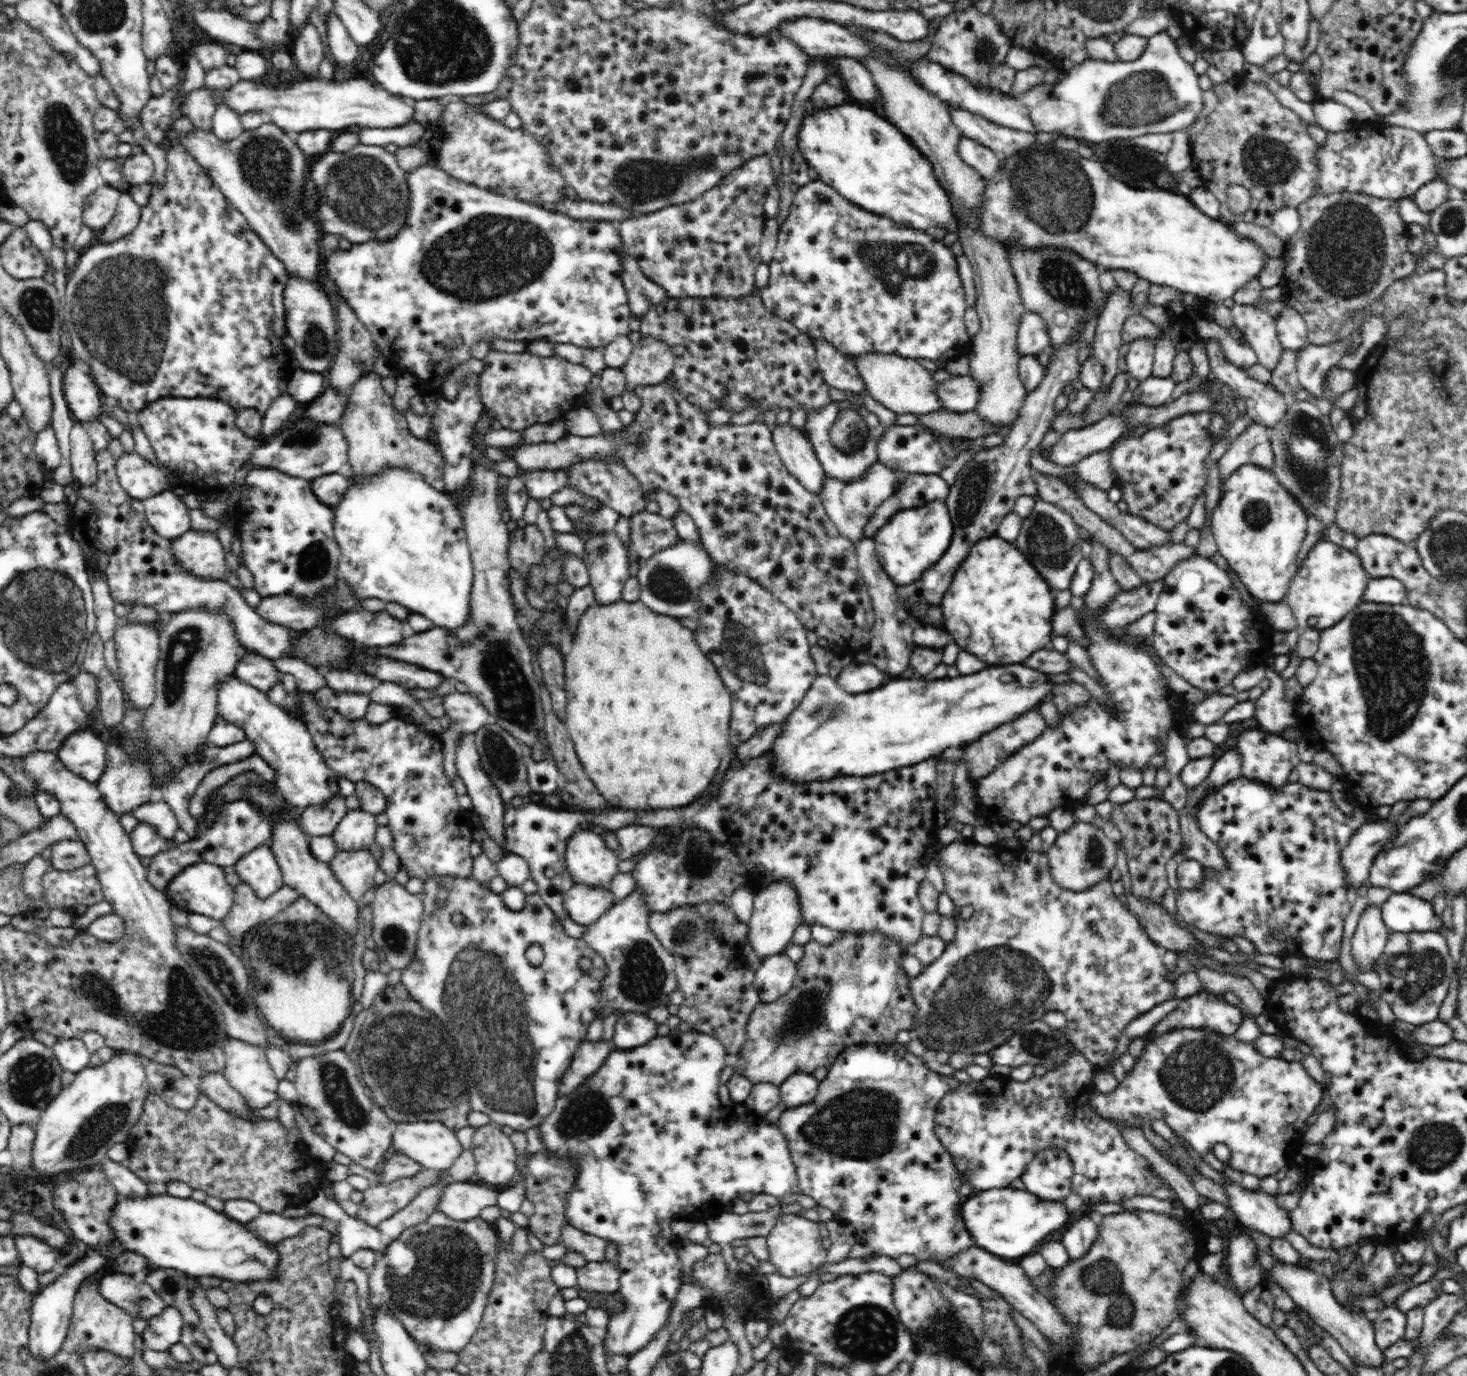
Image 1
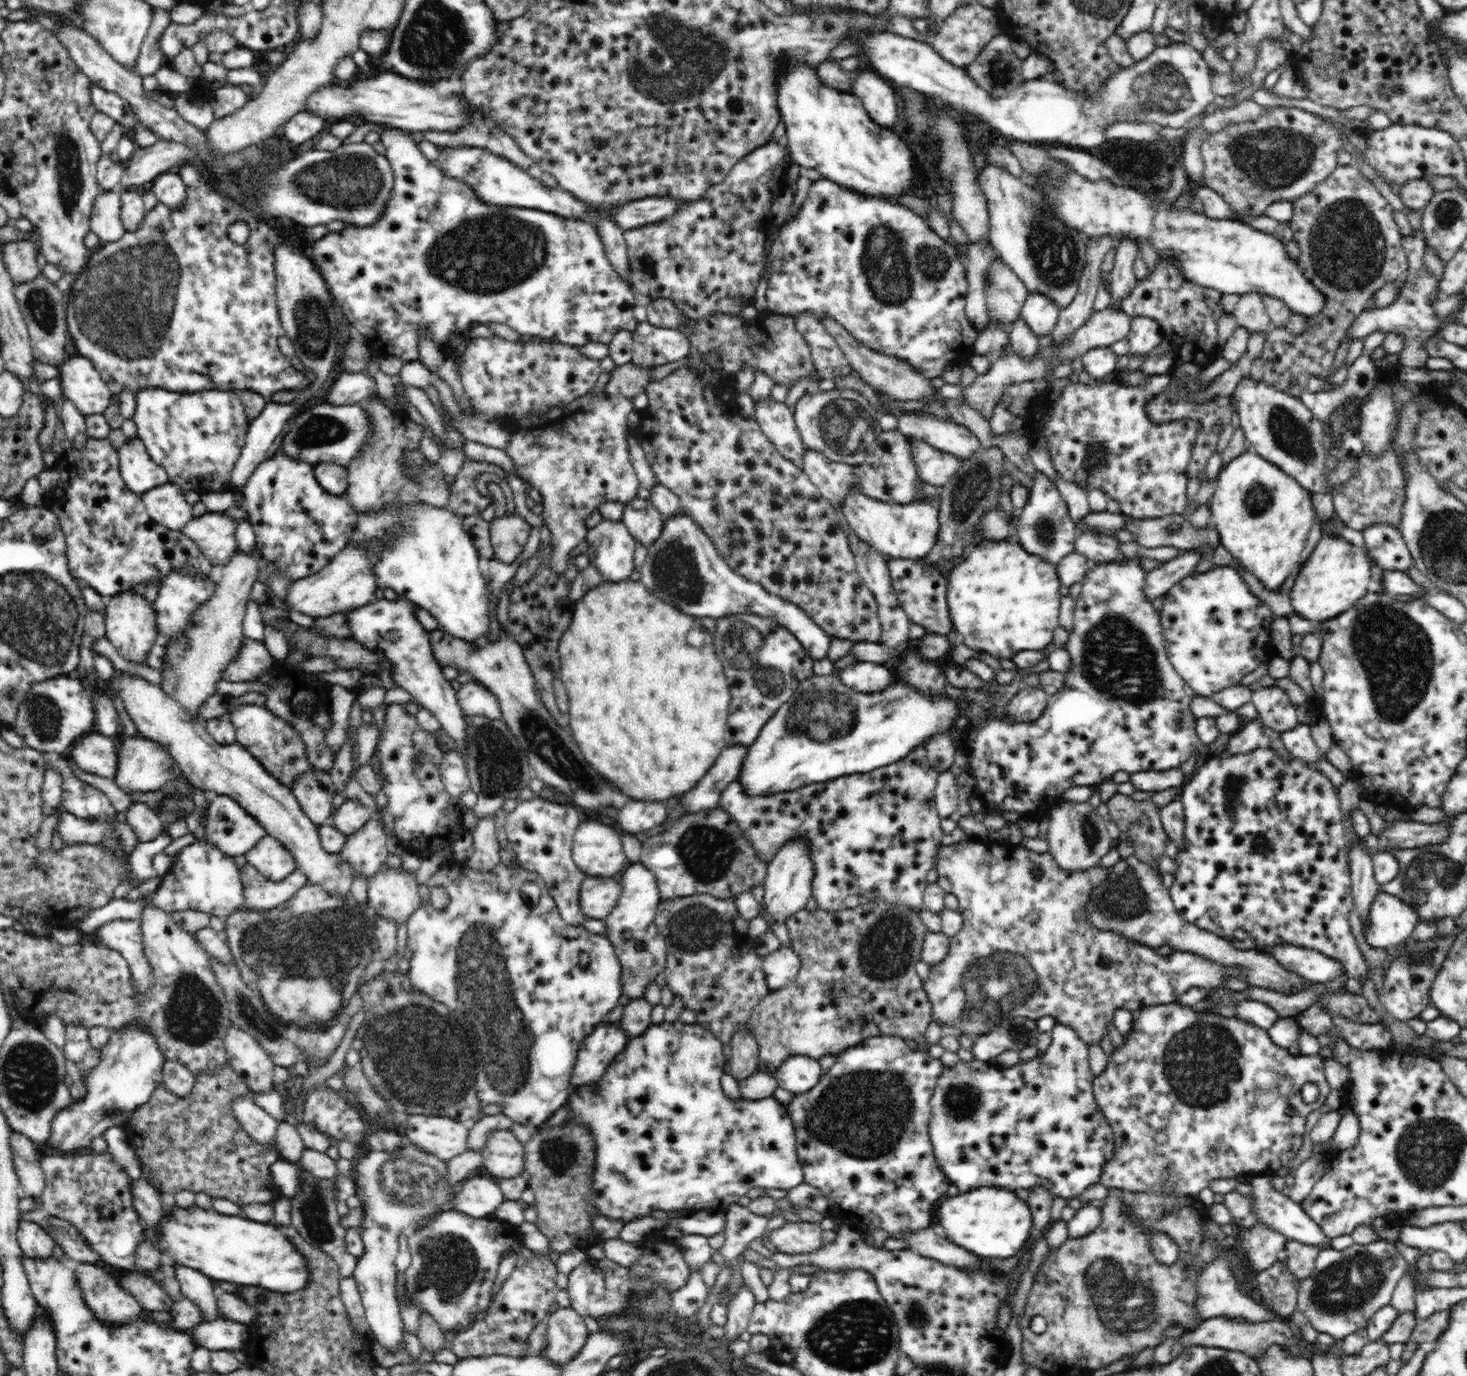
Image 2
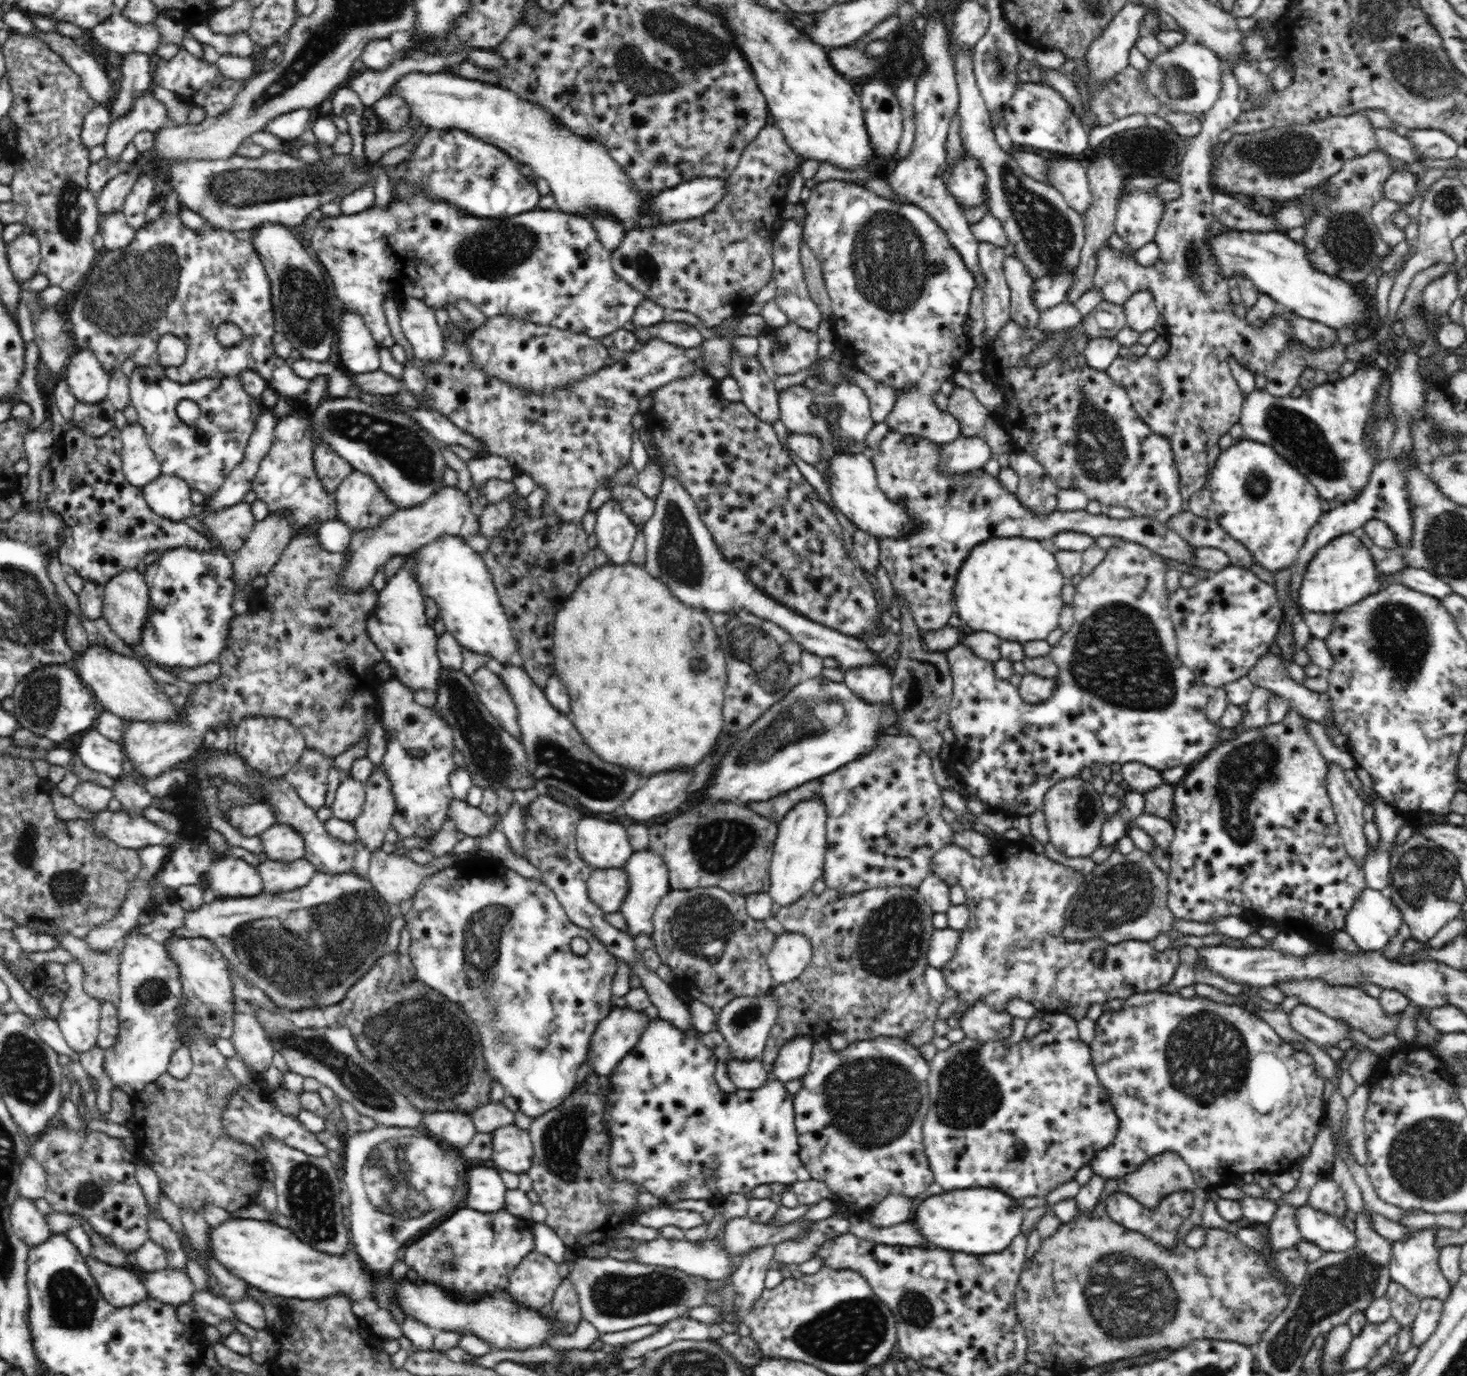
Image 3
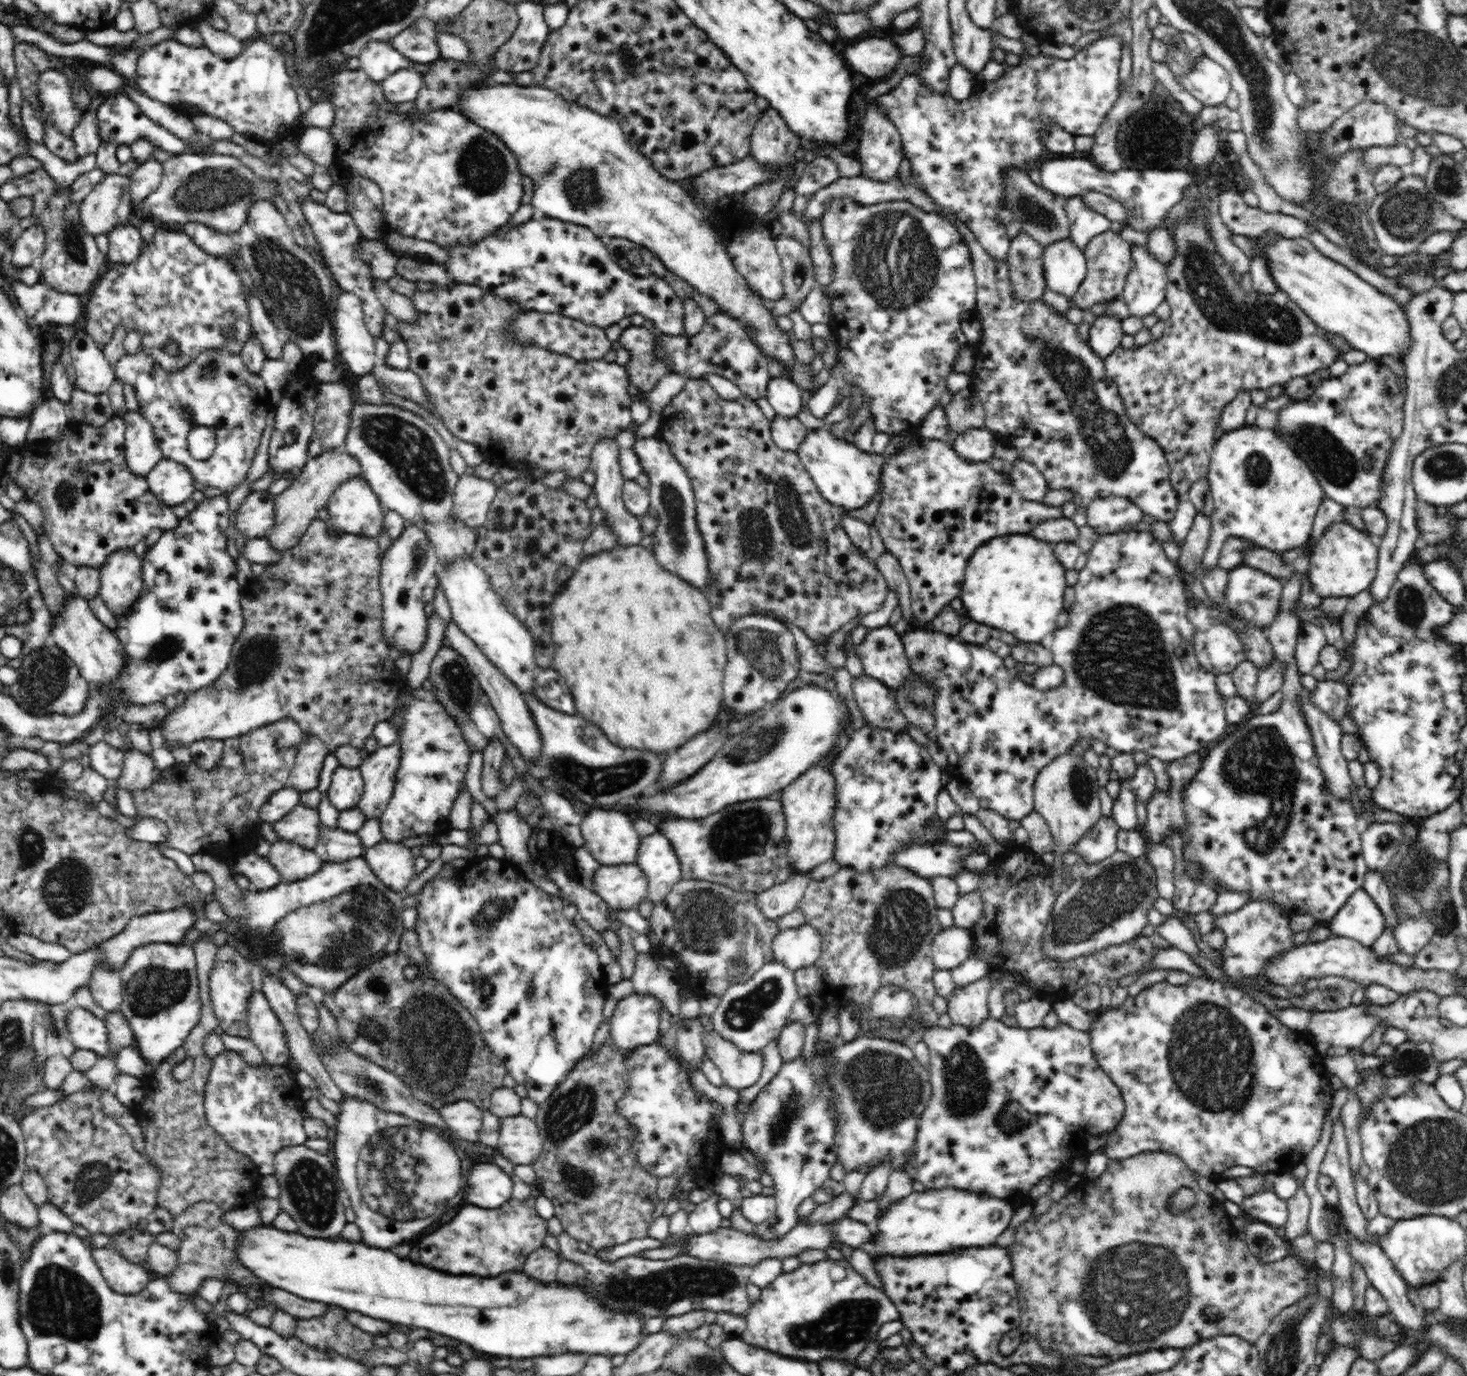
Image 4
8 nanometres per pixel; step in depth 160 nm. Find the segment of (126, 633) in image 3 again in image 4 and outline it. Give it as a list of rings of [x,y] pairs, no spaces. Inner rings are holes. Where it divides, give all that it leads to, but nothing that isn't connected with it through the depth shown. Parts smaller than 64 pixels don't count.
[[[132,549],[117,551],[100,568],[99,575],[99,593],[108,610],[115,618],[128,614],[143,590],[142,560],[137,558]]]

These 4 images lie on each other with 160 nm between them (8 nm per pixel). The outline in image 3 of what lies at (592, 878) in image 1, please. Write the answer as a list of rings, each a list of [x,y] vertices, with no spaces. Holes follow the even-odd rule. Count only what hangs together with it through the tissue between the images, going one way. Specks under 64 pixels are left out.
[[[580,818],[575,831],[579,857],[591,869],[622,868],[633,853],[622,823]]]

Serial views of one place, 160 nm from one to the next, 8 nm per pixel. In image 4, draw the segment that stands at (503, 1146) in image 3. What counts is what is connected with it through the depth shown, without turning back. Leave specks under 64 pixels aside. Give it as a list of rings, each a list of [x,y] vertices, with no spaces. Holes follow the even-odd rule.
[[[518,1114],[501,1119],[498,1152],[518,1166],[538,1160],[544,1143],[534,1120]]]

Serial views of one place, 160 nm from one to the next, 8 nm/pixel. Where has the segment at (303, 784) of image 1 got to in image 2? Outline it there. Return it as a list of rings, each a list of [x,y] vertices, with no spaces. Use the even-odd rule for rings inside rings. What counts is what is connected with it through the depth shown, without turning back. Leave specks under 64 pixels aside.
[[[253,703],[240,704],[226,712],[225,717],[234,725],[236,742],[257,758],[278,782],[291,789],[296,778],[308,772],[311,764],[308,760],[307,748],[302,735],[294,729],[294,725],[271,713],[270,709]]]

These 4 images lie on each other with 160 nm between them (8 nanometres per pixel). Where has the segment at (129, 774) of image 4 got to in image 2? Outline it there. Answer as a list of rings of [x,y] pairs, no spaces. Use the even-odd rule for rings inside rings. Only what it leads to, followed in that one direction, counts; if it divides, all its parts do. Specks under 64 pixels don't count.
[[[134,802],[125,813],[127,823],[132,827],[138,842],[156,842],[163,837],[162,820],[157,811],[142,802]]]

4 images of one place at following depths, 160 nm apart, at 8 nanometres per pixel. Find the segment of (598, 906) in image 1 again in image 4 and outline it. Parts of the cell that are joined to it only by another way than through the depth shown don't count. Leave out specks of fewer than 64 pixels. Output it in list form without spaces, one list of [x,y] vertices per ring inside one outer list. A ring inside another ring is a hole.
[[[635,862],[600,865],[593,876],[593,890],[611,911],[637,908],[645,900],[647,888],[647,876]]]

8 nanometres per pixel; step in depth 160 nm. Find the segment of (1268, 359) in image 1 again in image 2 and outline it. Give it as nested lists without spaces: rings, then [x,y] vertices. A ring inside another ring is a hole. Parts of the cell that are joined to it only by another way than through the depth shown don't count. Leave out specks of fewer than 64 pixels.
[[[1246,293],[1240,295],[1235,305],[1233,315],[1238,326],[1246,328],[1248,333],[1270,332],[1274,325],[1270,322],[1266,306],[1260,293]]]

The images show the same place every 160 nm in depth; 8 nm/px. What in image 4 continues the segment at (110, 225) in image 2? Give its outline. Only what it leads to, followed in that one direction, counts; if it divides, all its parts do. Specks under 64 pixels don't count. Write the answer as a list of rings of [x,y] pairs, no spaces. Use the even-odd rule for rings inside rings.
[[[117,224],[106,233],[109,242],[107,258],[112,263],[131,263],[138,258],[143,247],[139,229],[131,225]]]

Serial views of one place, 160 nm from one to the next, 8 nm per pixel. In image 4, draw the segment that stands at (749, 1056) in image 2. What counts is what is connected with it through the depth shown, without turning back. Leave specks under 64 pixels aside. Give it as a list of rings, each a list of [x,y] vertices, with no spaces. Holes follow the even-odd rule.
[[[772,960],[757,970],[750,980],[732,984],[725,990],[711,1017],[714,1030],[742,1052],[762,1051],[768,1043],[779,1038],[788,1023],[797,996],[794,971]]]

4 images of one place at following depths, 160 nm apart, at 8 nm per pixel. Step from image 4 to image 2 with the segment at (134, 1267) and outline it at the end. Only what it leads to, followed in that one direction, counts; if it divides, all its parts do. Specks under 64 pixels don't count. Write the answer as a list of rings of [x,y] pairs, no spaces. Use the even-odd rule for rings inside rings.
[[[92,1263],[75,1269],[76,1281],[87,1308],[104,1324],[124,1326],[138,1318],[144,1310],[140,1303],[120,1285],[119,1278]]]

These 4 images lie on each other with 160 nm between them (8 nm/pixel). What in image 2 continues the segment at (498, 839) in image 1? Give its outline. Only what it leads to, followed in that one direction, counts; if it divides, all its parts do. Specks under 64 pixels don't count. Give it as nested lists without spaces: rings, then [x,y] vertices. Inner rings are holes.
[[[408,599],[398,601],[376,600],[367,606],[347,611],[351,636],[366,648],[382,654],[393,667],[390,676],[396,687],[407,690],[420,707],[427,708],[439,720],[441,728],[455,742],[455,750],[464,757],[466,744],[466,719],[464,719],[458,699],[457,690],[450,685],[450,680],[443,676],[442,667],[434,659],[430,633],[416,618],[416,606]]]

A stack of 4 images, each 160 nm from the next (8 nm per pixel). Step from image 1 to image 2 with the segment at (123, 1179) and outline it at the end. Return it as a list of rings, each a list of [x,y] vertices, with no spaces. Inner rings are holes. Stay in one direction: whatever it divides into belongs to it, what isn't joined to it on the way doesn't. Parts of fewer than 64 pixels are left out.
[[[144,1177],[132,1180],[131,1193],[134,1196],[134,1205],[142,1222],[149,1232],[153,1233],[165,1214],[160,1191],[150,1185]]]

